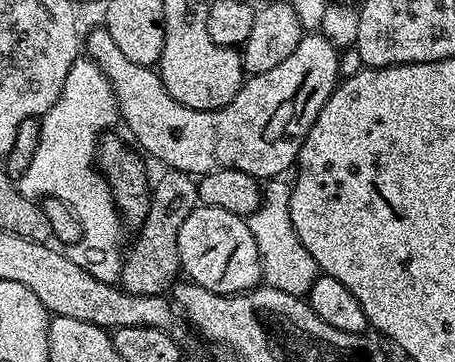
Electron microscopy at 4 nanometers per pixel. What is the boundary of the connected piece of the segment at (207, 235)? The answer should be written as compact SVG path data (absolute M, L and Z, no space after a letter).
M197 205L190 217L182 221L182 229L178 229L178 257L181 272L191 282L197 283L202 289L210 289L216 295L237 295L243 291L253 291L262 283L258 241L254 241L254 233L250 233L247 218L226 213L226 209Z

